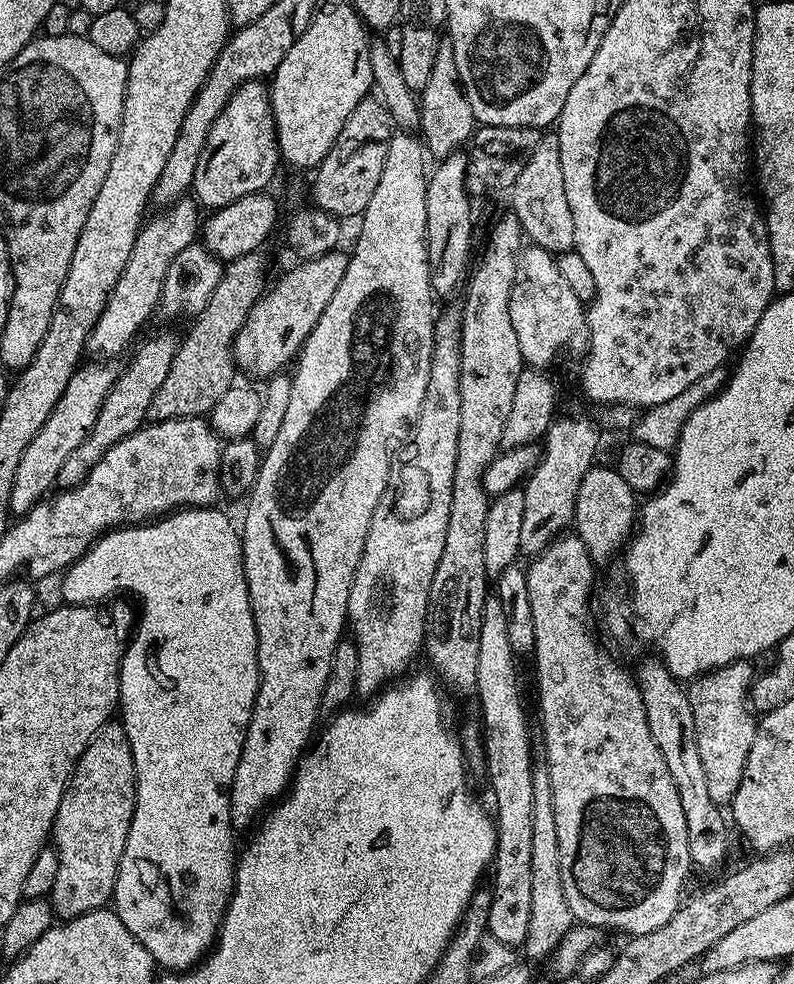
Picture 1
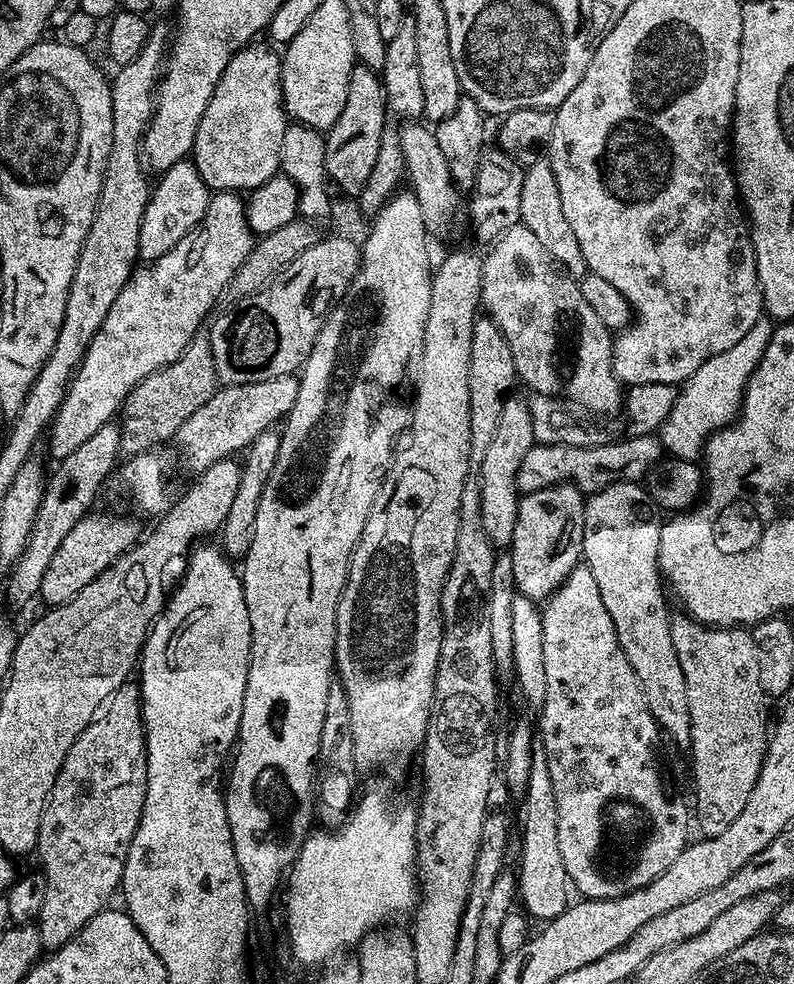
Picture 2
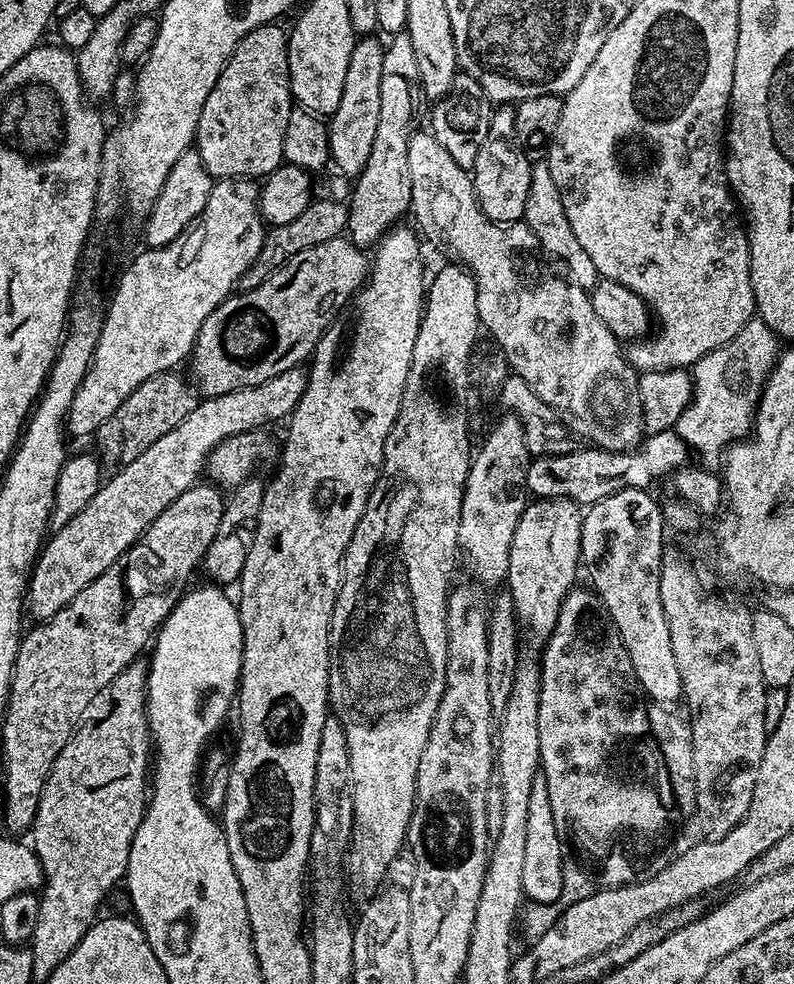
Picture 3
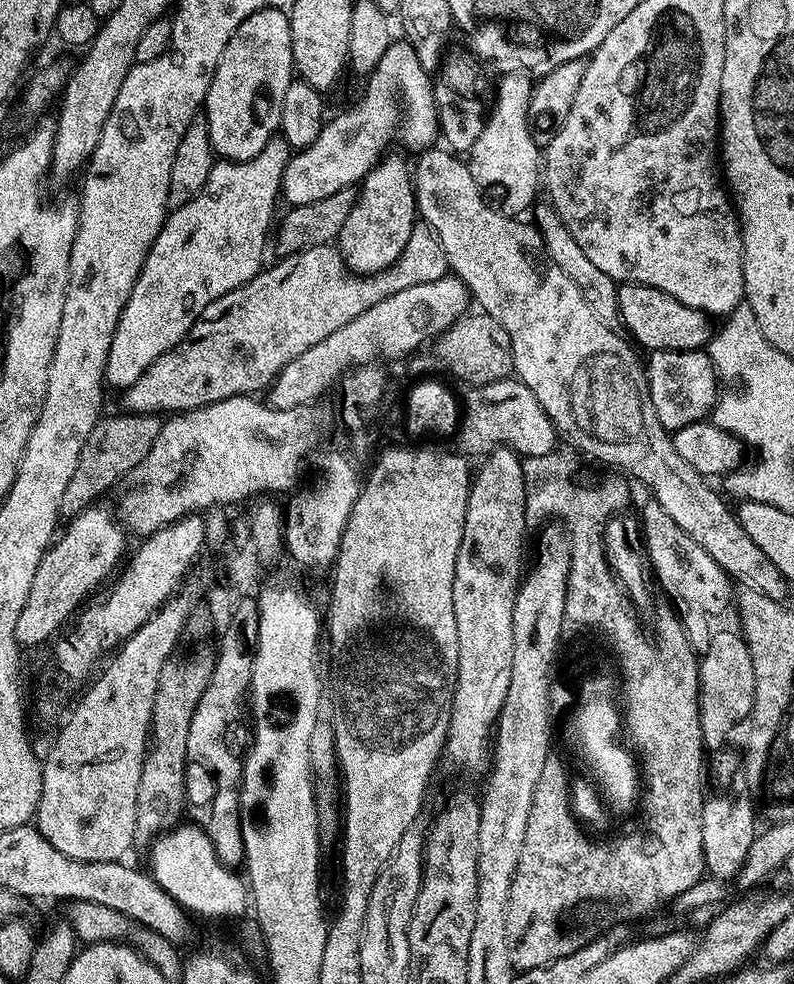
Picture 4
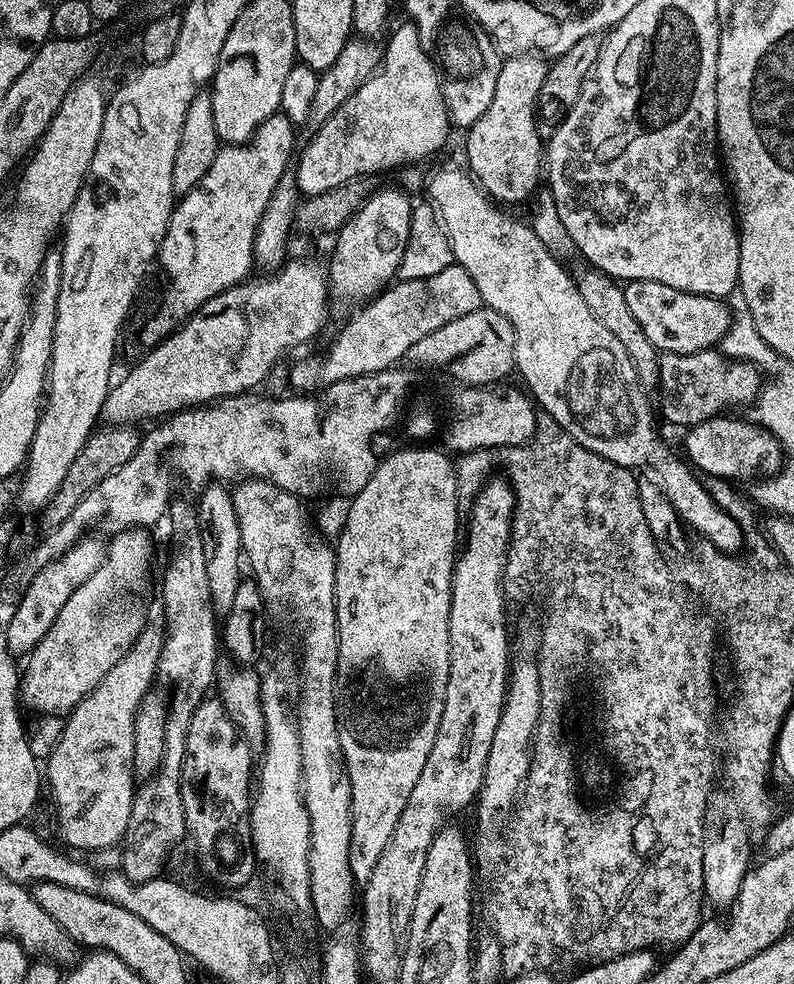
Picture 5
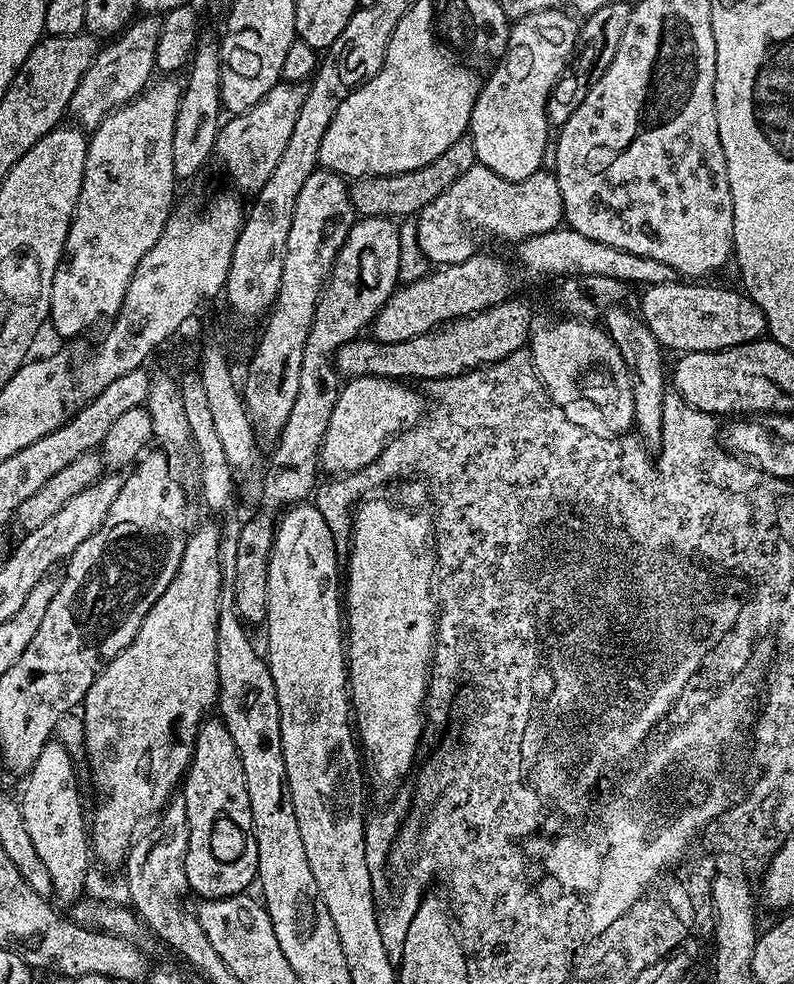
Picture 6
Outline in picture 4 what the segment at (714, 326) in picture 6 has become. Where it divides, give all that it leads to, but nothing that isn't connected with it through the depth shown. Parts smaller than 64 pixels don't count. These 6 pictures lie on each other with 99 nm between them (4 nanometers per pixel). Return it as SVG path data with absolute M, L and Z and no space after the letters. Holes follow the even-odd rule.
M621 283L616 293L617 317L632 334L631 339L641 348L667 350L700 350L707 345L710 332L704 329L699 315L670 294L645 284Z

